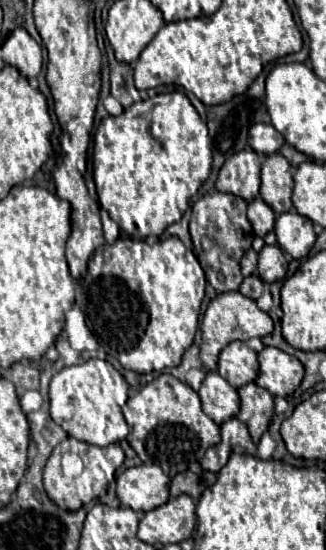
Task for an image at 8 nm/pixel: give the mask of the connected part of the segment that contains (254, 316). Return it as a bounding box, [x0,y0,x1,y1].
[200,291,272,369]

